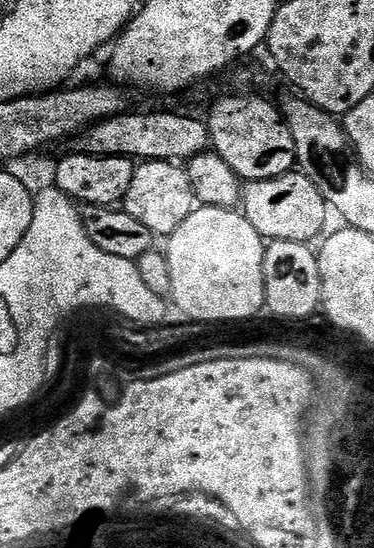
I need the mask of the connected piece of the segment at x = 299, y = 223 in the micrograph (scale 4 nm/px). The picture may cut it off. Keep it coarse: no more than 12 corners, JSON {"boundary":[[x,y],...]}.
{"boundary":[[300,170],[248,181],[240,207],[266,242],[309,244],[329,205]]}

